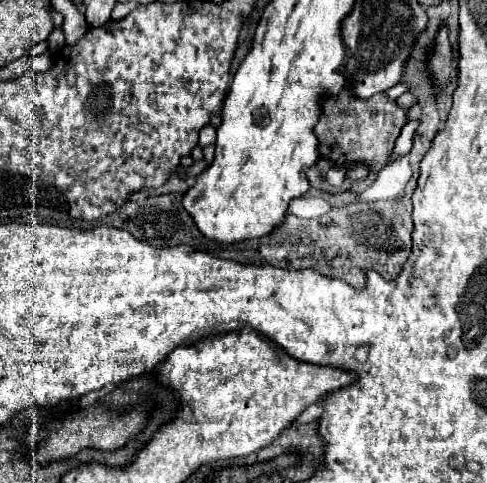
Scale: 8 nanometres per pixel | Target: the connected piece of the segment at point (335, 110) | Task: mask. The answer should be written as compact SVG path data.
M342 67L342 75L346 79L346 87L338 95L326 95L326 101L322 101L320 119L314 125L314 133L318 137L318 153L322 159L330 159L338 167L362 161L370 165L372 173L378 173L390 163L394 143L402 127L408 123L408 109L398 107L396 101L388 99L386 93L378 93L368 99L356 97L346 67Z

